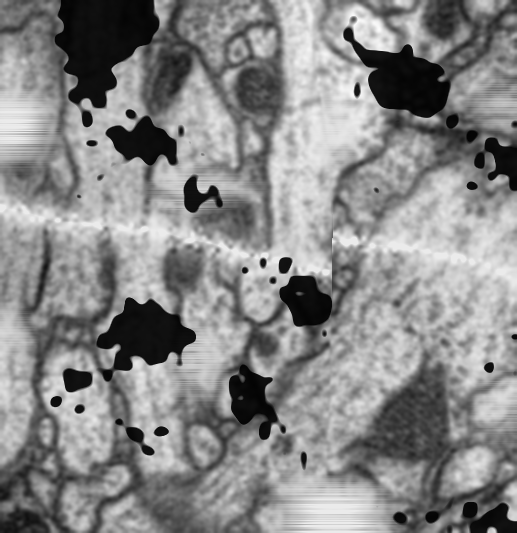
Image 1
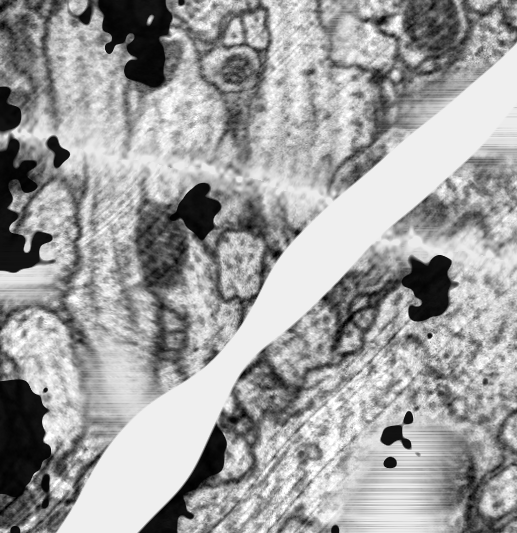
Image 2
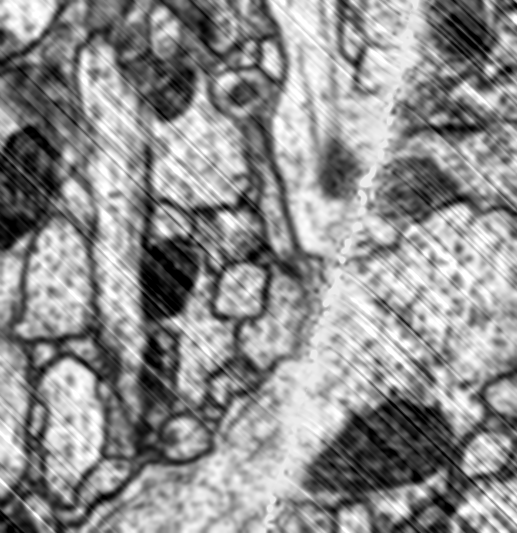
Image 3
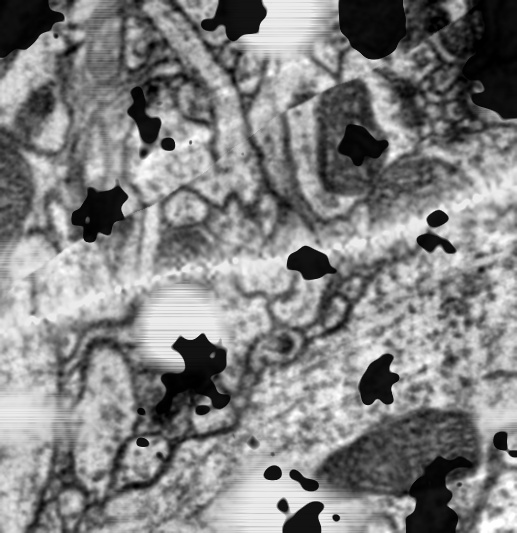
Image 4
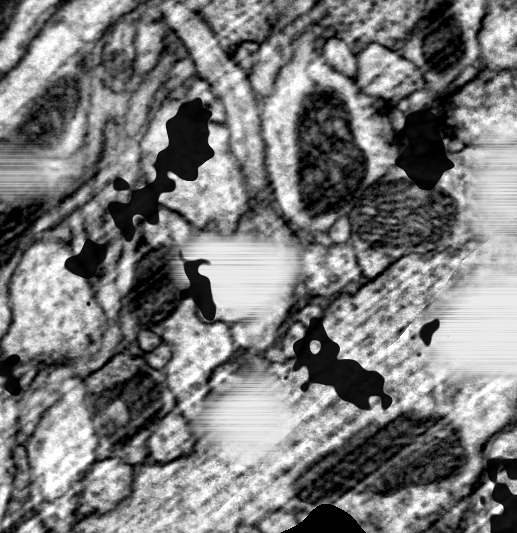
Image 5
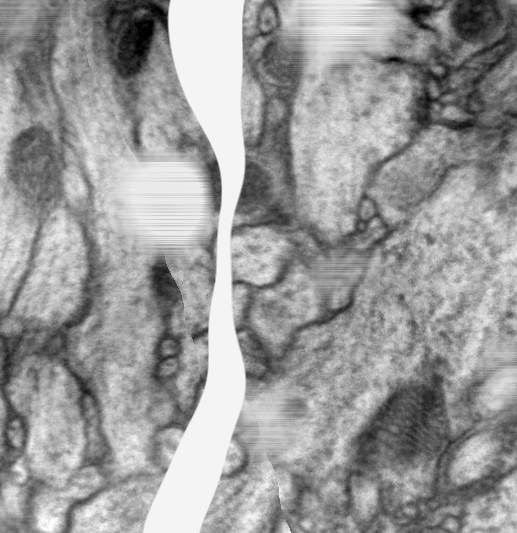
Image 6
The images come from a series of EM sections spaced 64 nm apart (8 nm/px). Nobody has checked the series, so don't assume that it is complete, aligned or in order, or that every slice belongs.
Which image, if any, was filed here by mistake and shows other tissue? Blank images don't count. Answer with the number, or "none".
none

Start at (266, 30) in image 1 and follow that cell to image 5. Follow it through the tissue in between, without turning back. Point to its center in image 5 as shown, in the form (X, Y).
(275, 51)

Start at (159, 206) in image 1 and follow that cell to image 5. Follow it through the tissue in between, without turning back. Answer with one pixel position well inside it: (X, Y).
(165, 229)

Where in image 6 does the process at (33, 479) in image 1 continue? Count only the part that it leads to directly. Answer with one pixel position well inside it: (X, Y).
(15, 499)

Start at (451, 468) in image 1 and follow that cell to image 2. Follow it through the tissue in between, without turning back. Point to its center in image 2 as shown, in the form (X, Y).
(510, 490)

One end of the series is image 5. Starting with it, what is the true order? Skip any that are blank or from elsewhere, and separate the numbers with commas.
5, 4, 3, 2, 6, 1

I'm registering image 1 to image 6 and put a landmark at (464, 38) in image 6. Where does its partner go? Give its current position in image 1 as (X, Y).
(433, 40)

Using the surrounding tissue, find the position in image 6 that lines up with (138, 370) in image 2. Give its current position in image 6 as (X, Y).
(134, 406)

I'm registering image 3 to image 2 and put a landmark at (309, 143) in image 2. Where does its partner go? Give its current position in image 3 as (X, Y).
(337, 172)

